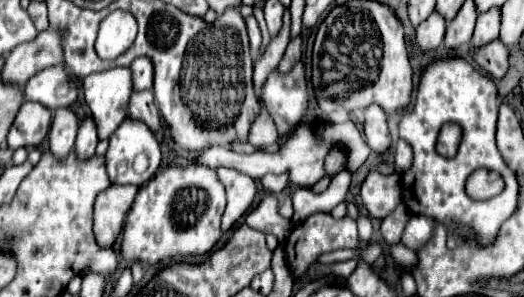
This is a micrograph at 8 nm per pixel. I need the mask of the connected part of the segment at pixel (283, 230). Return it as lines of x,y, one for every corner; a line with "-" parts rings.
266,195
260,201
260,205
246,215
246,225
250,225
252,229
256,229
264,235
268,235
268,233
274,235
280,243
286,241
286,237
290,235
290,231
294,227
292,221
280,217
278,201
272,195

